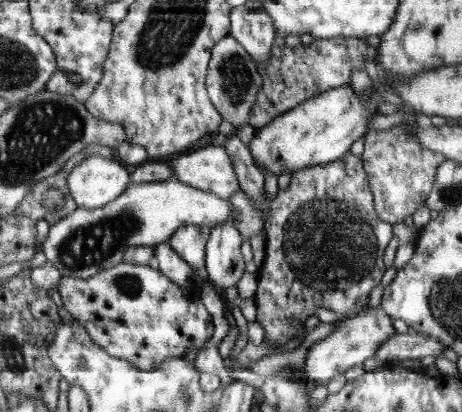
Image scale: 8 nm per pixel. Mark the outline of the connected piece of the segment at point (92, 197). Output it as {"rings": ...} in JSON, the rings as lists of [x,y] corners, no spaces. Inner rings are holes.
{"rings":[[[100,154],[88,156],[70,170],[66,178],[66,186],[68,186],[70,198],[78,208],[100,210],[100,208],[106,208],[110,202],[116,202],[132,186],[132,168],[120,160],[106,160]]]}

